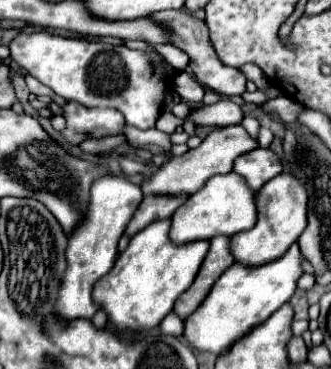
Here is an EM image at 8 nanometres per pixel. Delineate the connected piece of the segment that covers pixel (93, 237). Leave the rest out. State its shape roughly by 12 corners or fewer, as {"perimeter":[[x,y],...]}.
{"perimeter":[[123,175],[91,185],[67,235],[53,313],[95,315],[93,283],[111,271],[117,241],[141,199]]}

